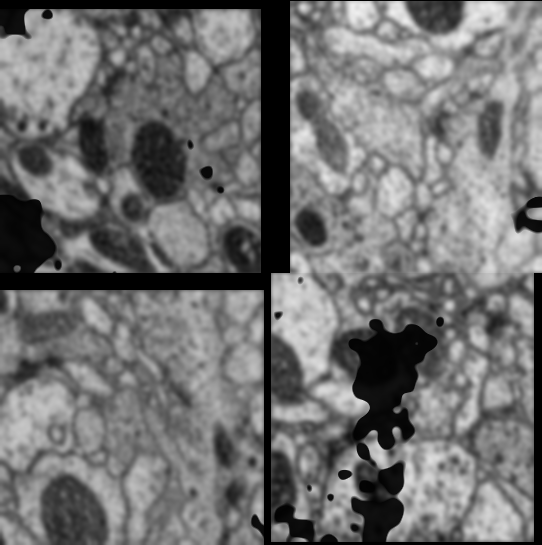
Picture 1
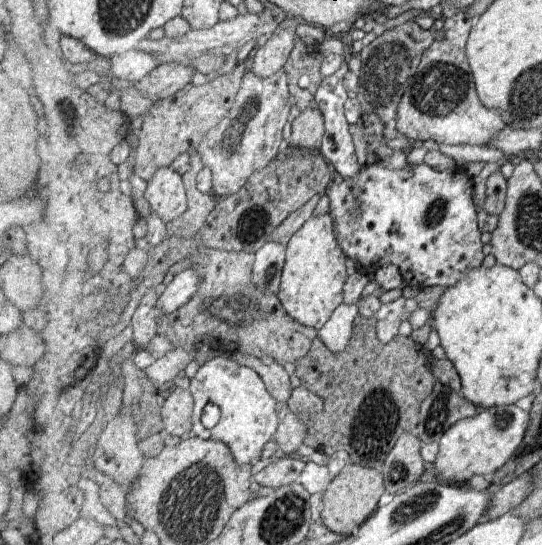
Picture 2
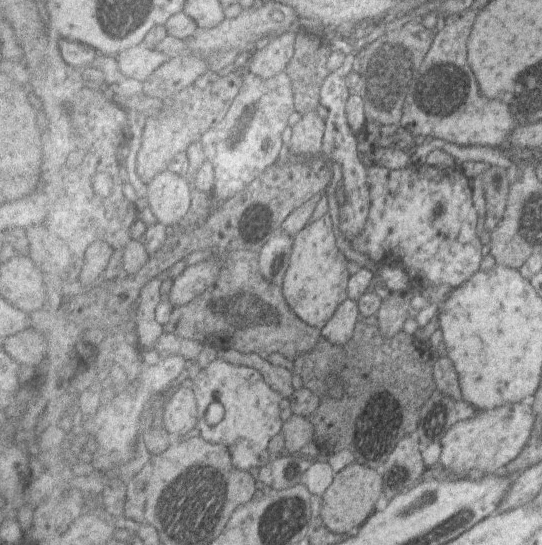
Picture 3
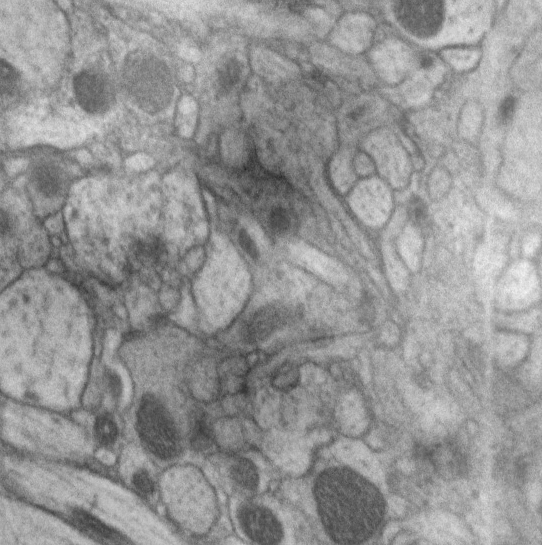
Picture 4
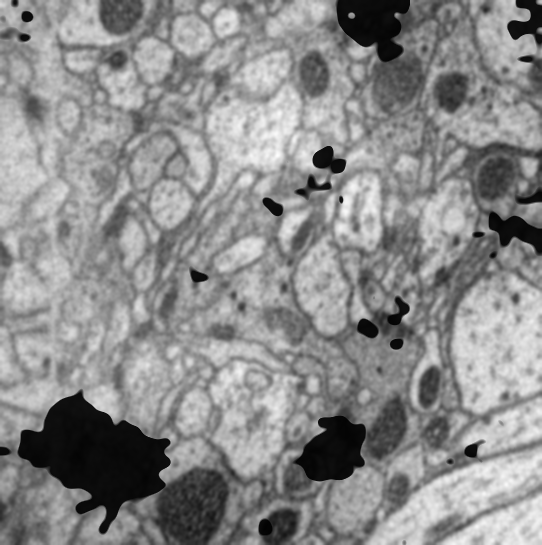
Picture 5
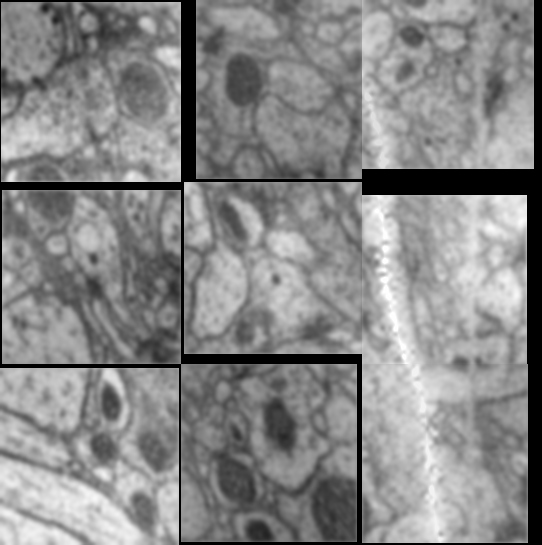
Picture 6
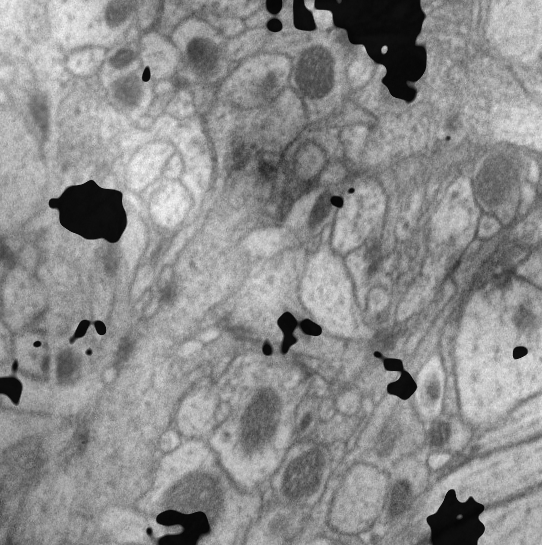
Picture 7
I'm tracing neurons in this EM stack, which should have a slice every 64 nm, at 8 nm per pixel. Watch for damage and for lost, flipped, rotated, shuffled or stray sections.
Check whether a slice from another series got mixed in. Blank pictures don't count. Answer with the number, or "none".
none

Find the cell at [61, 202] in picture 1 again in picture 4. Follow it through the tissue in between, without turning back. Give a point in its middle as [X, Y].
[49, 435]

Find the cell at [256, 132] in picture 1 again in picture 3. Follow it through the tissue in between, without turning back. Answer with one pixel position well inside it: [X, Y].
[279, 379]

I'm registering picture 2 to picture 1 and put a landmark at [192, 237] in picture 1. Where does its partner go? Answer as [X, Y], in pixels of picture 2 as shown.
[338, 501]

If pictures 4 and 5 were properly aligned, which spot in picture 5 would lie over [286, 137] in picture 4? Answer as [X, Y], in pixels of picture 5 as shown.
[255, 137]

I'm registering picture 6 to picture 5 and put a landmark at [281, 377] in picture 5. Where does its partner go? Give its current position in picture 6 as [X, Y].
[257, 383]

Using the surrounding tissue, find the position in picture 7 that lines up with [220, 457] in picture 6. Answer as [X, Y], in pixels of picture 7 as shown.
[318, 451]

